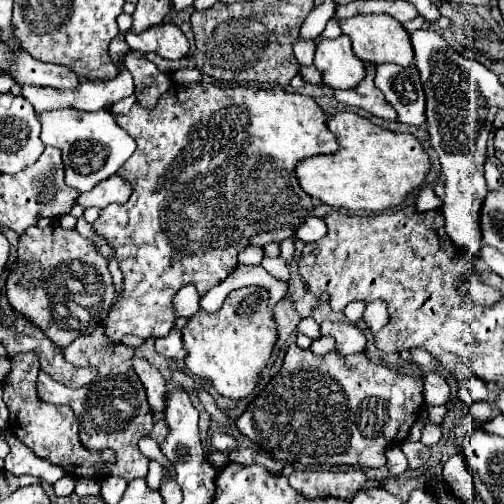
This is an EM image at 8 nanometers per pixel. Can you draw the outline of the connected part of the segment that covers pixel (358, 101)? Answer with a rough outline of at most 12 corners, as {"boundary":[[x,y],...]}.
{"boundary":[[365,65],[357,87],[335,89],[343,105],[359,107],[383,119],[395,109],[375,87],[375,65]]}

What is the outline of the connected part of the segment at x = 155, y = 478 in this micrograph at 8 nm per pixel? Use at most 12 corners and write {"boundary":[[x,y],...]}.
{"boundary":[[157,461],[149,467],[147,485],[153,491],[161,487],[163,469]]}

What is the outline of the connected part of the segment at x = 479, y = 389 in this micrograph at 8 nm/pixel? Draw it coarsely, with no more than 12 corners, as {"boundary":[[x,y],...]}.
{"boundary":[[479,377],[461,381],[459,397],[467,405],[487,401]]}

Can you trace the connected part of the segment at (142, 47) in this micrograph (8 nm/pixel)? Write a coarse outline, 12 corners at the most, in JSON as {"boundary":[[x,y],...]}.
{"boundary":[[173,23],[125,35],[131,51],[153,51],[177,61],[189,41]]}

